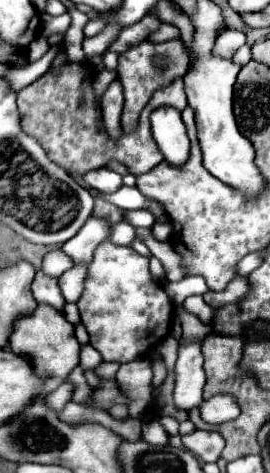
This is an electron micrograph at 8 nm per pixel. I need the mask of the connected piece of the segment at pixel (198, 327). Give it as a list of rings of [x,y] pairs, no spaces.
[[[182,305],[176,307],[176,316],[182,327],[183,339],[204,340],[207,335],[214,333],[213,327],[201,322],[193,313],[189,313]]]

